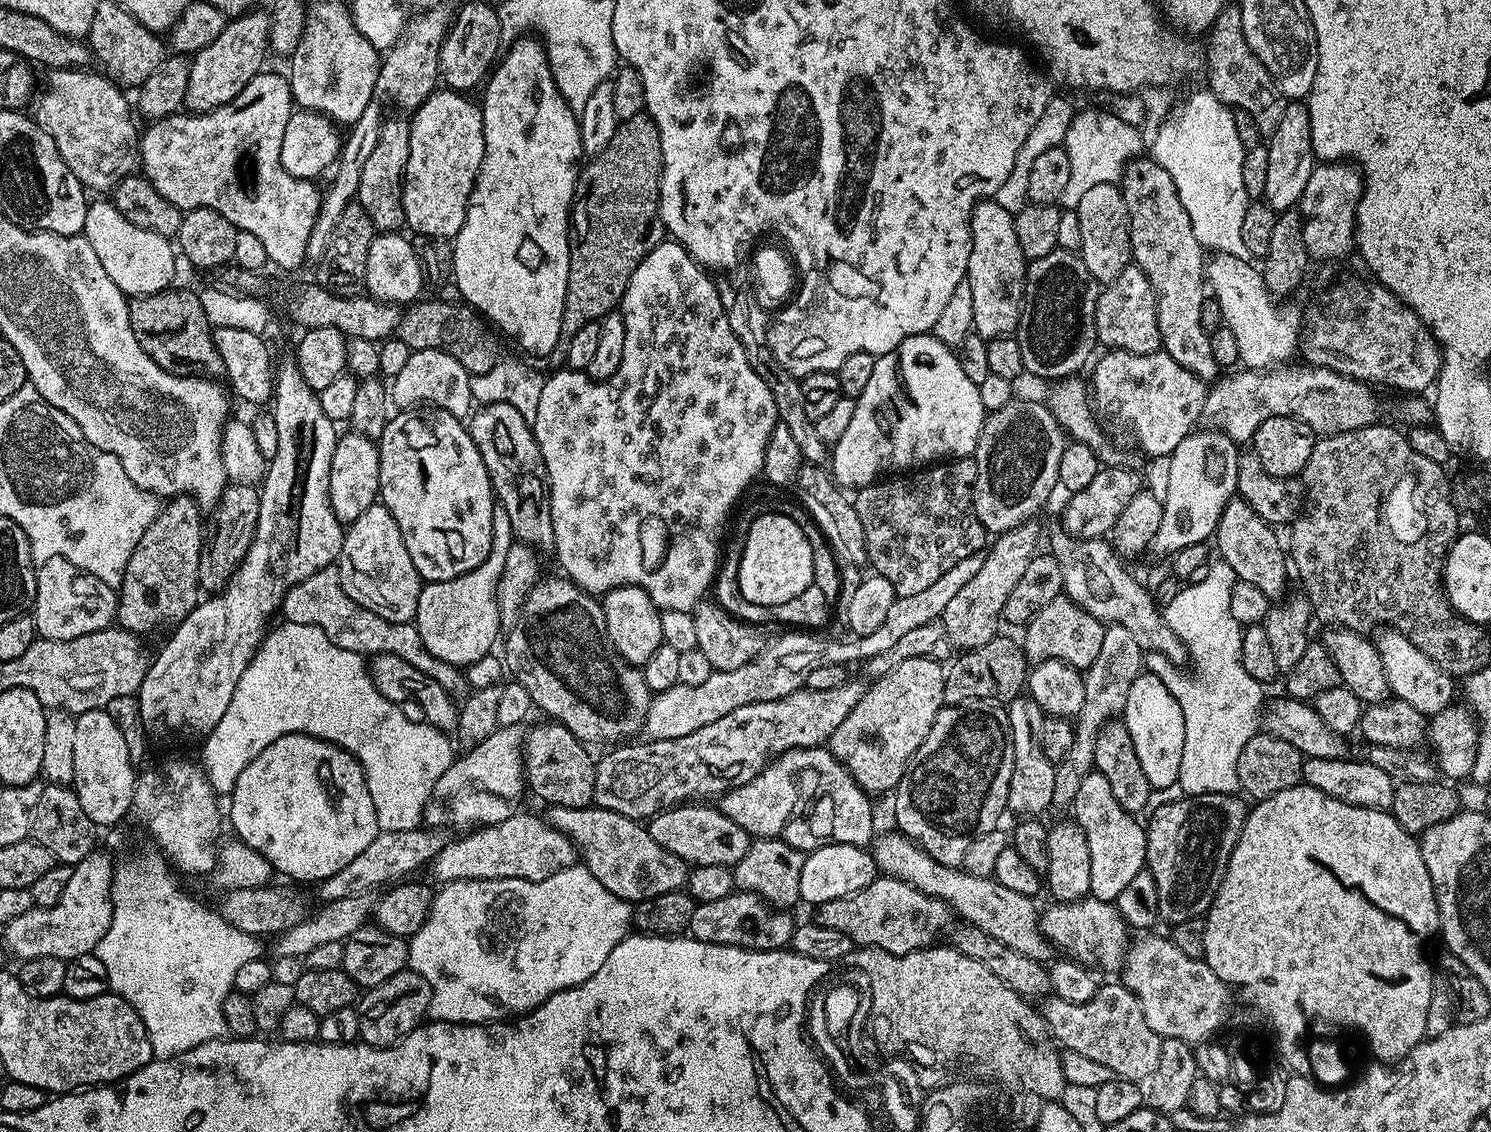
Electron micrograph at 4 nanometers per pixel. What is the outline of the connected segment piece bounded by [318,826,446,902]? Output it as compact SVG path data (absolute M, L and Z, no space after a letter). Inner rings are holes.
M421 826L414 830L398 830L397 832L381 832L350 862L347 866L342 866L338 874L330 874L330 878L319 881L320 900L327 902L338 898L350 898L359 892L371 893L375 890L383 889L393 882L401 881L415 868L427 865L438 853L444 849L446 843L445 833L440 830L429 830Z

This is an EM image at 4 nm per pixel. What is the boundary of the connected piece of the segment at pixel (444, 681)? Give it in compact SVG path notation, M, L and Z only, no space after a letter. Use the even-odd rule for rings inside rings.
M336 564L318 570L318 574L310 574L310 578L293 586L284 595L282 616L283 612L283 619L287 623L318 626L318 630L322 630L326 638L330 638L330 642L342 646L342 650L354 650L359 656L365 658L378 654L394 654L410 662L410 666L422 670L422 674L434 678L438 686L442 686L450 693L459 693L459 688L465 687L465 673L457 665L442 662L425 650L415 623L392 624L386 618L378 618L378 614L370 610L359 608L342 590L340 569Z

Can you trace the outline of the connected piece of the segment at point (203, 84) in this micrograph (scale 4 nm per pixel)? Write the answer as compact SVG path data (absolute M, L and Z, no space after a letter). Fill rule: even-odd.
M253 10L245 16L229 19L222 34L214 38L190 60L190 82L186 82L184 108L189 113L209 112L242 94L246 82L257 79L265 67L264 55L269 55L268 31L270 22L268 12Z

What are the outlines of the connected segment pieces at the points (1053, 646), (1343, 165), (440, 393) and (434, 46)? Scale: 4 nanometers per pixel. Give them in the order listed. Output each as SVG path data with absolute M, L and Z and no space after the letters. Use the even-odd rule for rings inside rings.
M1061 594L1050 602L1050 606L1042 606L1036 617L1028 621L1023 629L1022 647L1029 661L1061 660L1071 668L1085 670L1098 655L1105 629L1105 625L1094 618L1094 614L1082 610L1082 606L1074 603L1069 596Z
M1320 162L1310 174L1310 182L1306 182L1306 190L1302 190L1302 198L1298 211L1304 218L1302 238L1309 257L1316 260L1340 260L1349 251L1353 251L1356 243L1356 211L1360 195L1364 192L1364 178L1359 168L1348 162Z
M442 350L412 351L404 369L398 375L391 377L390 400L400 410L431 406L446 410L454 417L464 418L474 408L470 382L471 375L464 369L462 362L458 362L458 358L450 358L450 354L442 354Z
M443 6L425 8L417 12L404 28L400 40L394 42L394 46L383 53L376 83L376 96L405 108L400 110L408 114L422 106L422 102L426 102L426 98L430 98L430 94L437 91L441 83L440 43L444 41L449 27L450 12L448 16Z

